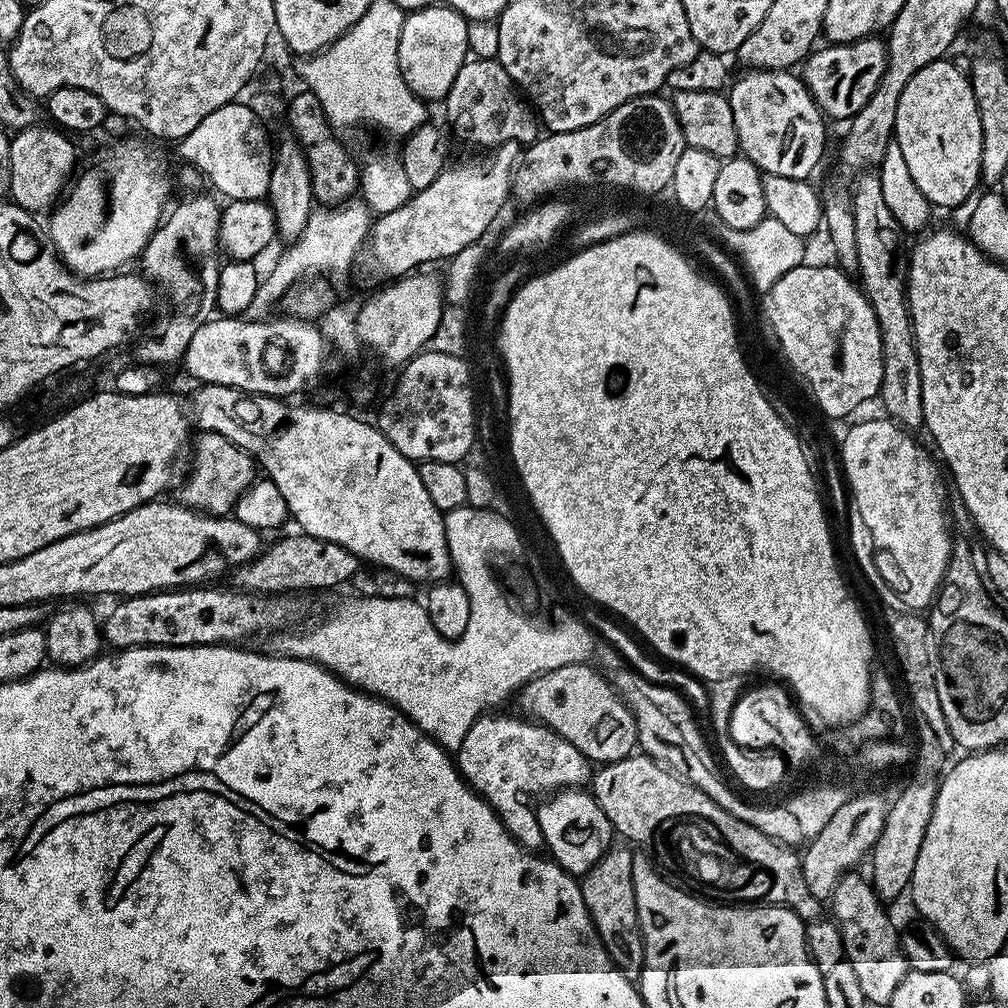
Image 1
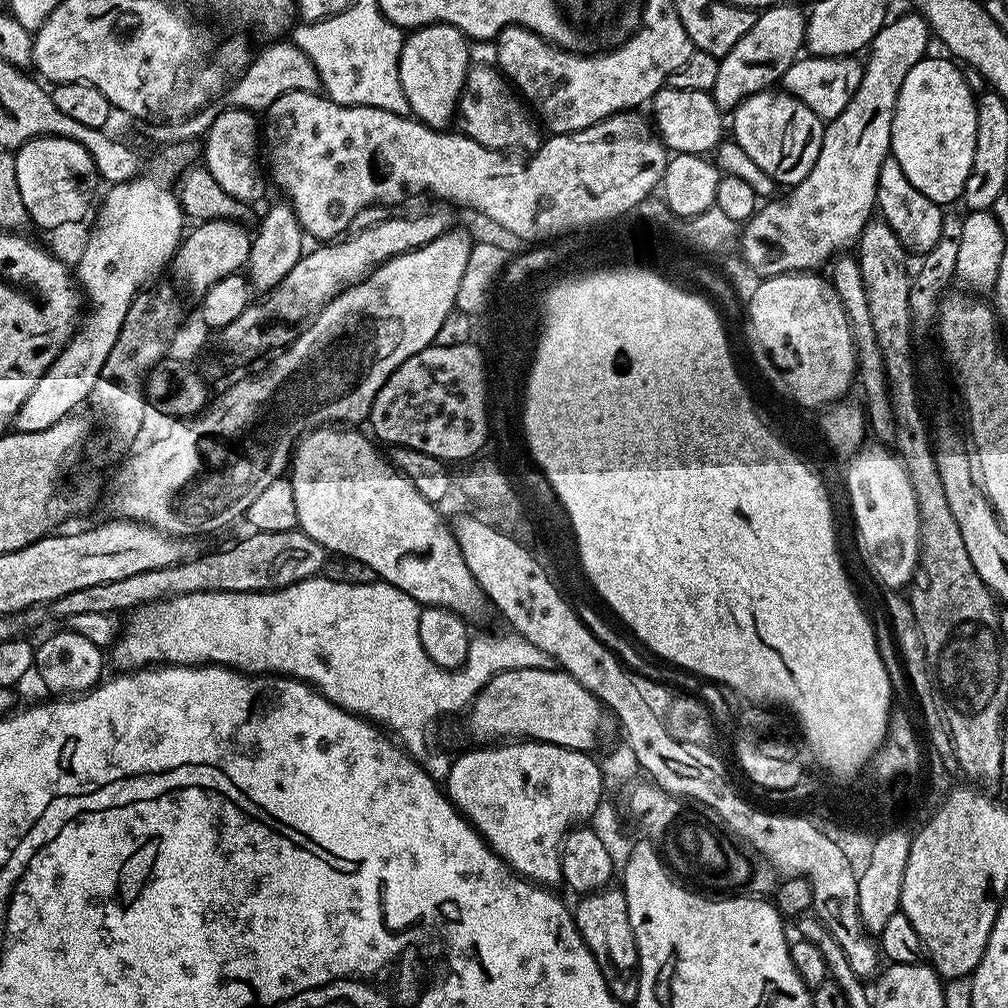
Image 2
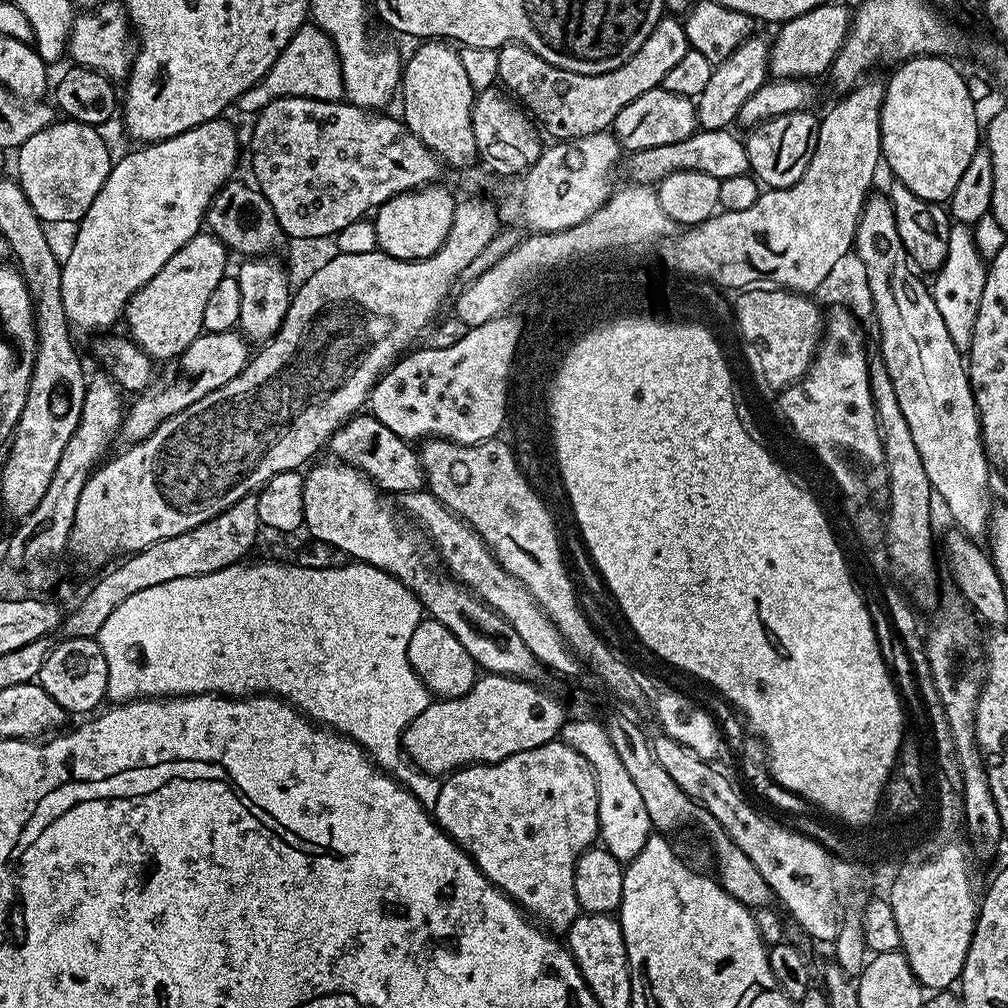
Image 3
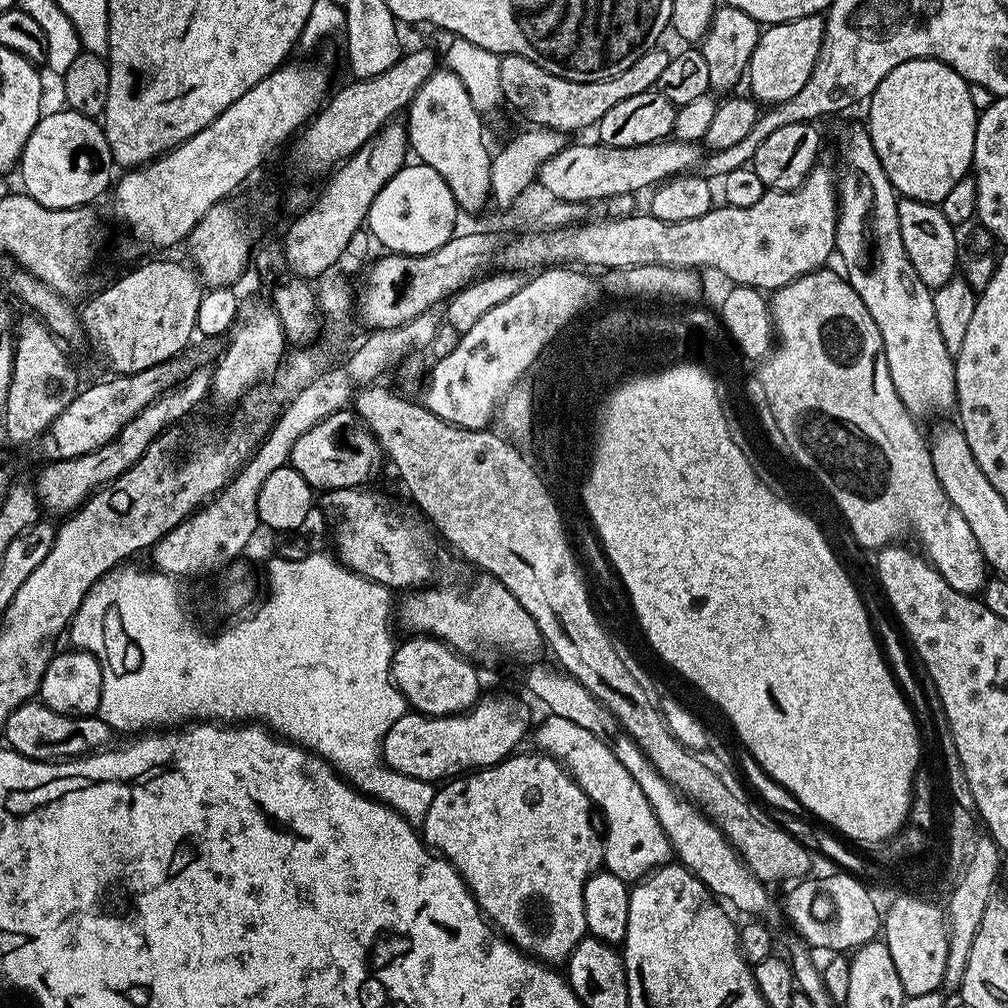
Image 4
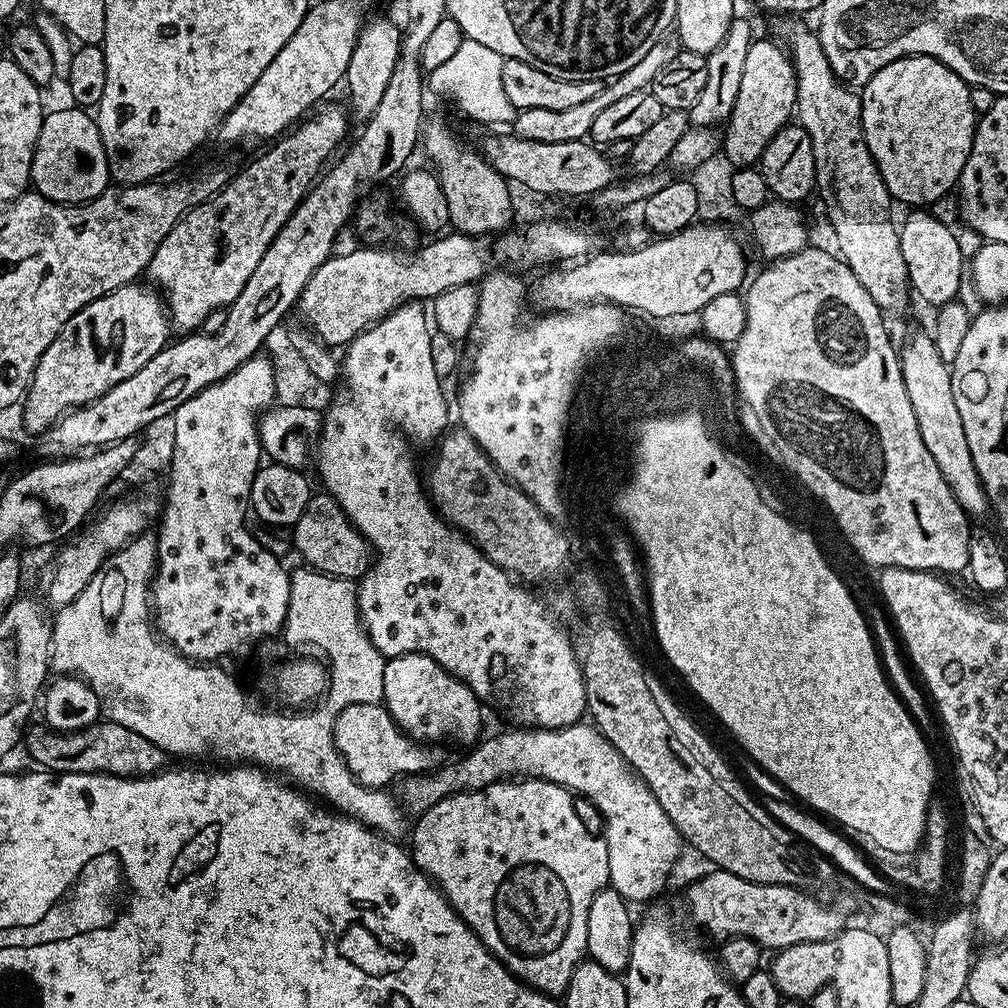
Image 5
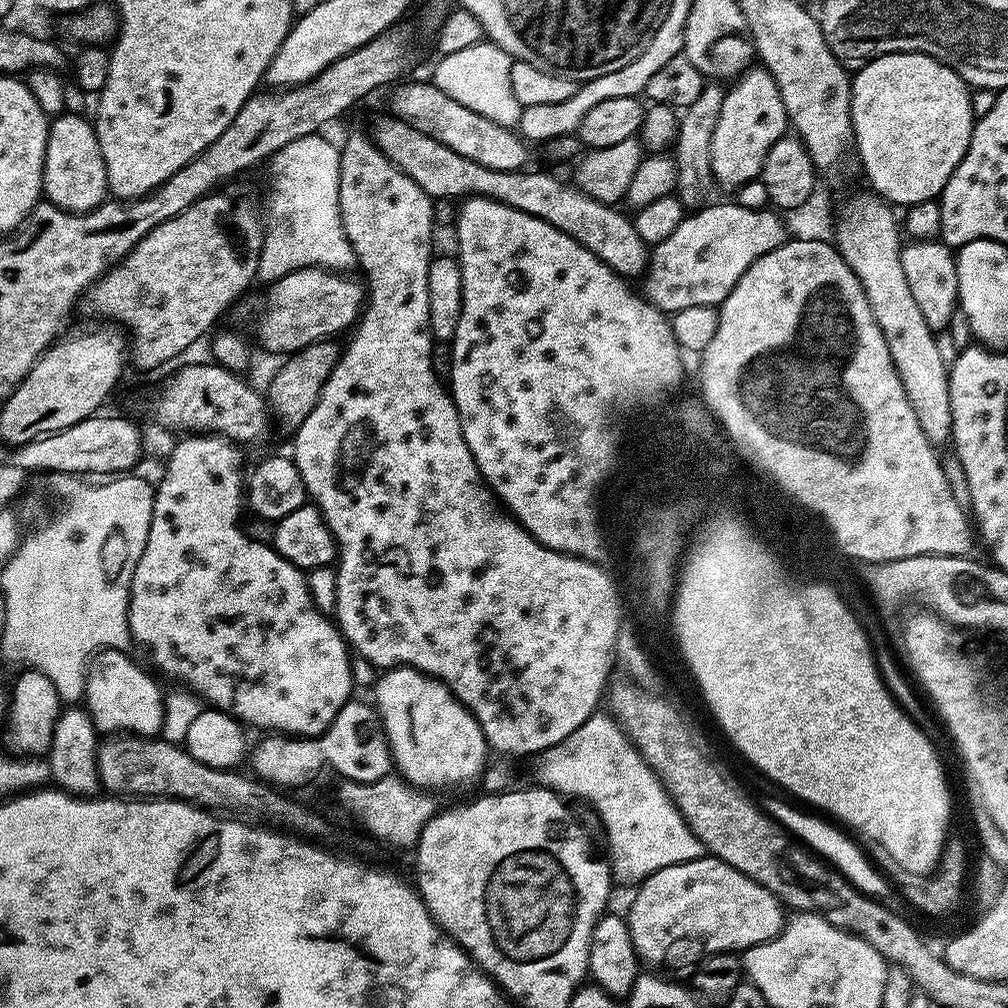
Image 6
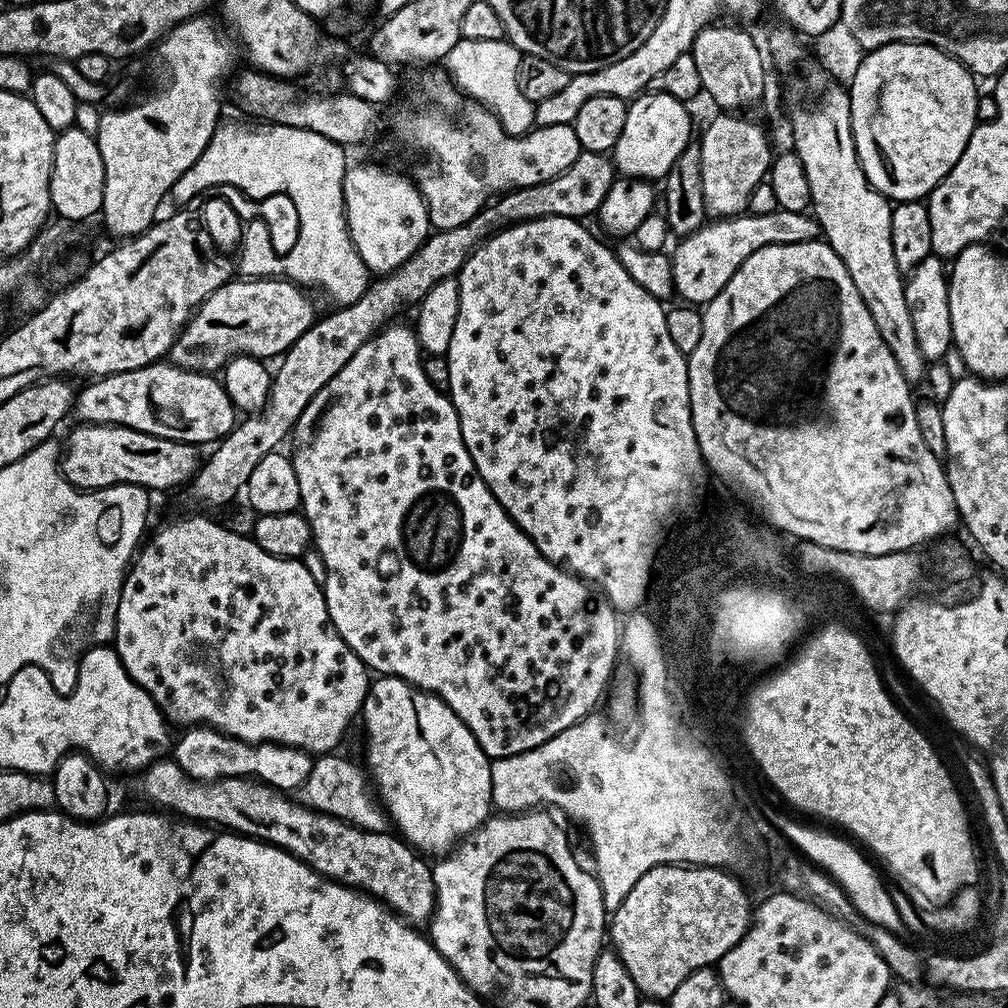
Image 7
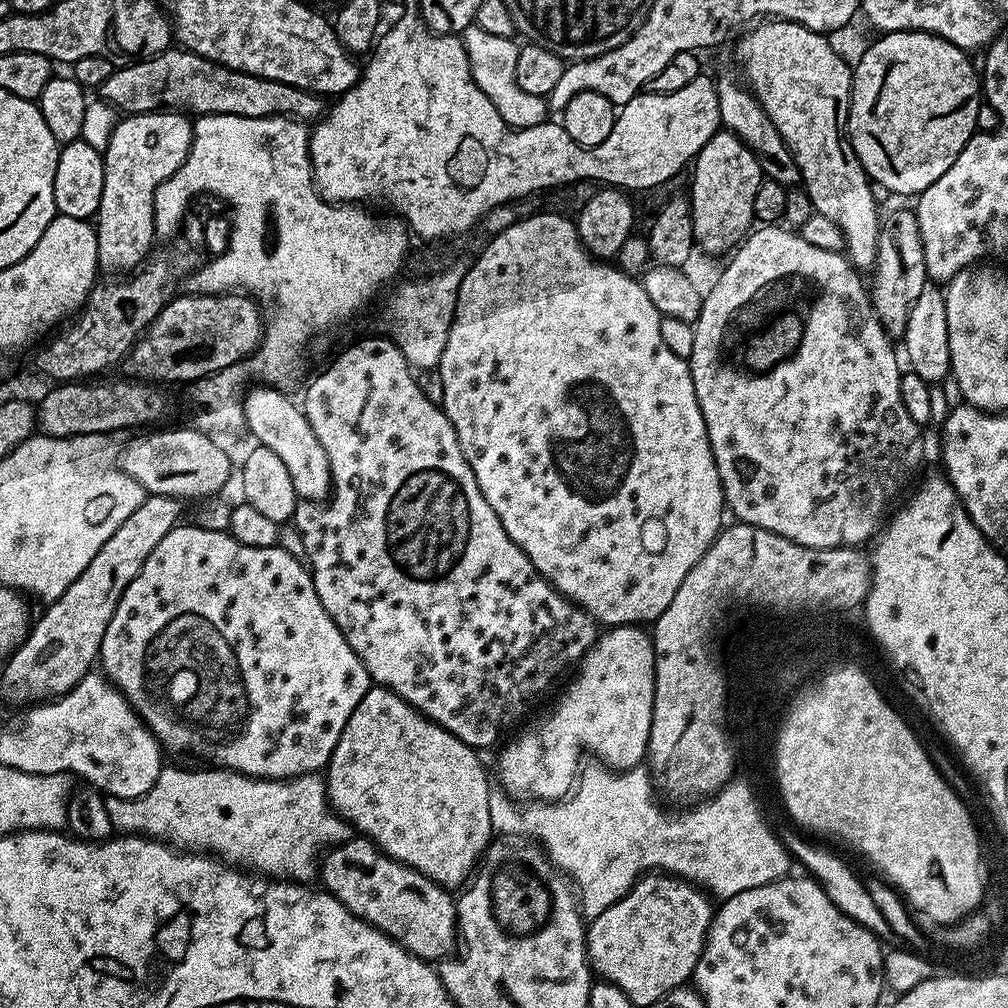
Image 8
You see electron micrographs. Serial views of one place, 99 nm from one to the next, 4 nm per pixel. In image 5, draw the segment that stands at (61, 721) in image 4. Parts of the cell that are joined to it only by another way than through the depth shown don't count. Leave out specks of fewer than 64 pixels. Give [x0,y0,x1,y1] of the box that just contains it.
[22,718,166,777]

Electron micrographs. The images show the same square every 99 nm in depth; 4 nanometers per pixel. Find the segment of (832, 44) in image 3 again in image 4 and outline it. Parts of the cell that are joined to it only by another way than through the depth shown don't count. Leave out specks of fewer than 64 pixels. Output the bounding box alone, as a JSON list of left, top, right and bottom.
[746,15,824,106]

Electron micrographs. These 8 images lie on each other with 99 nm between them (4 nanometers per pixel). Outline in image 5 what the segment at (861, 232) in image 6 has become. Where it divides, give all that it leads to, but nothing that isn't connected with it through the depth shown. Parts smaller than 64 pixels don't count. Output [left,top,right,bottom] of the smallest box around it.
[898,331,988,518]

